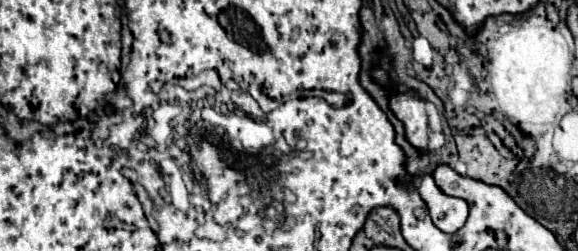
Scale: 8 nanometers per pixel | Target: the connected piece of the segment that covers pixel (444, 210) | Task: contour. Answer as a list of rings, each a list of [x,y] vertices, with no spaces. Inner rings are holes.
[[[424,175],[420,181],[420,197],[424,199],[434,225],[444,233],[456,233],[468,219],[468,203],[458,197],[450,197],[438,189],[432,175]]]

